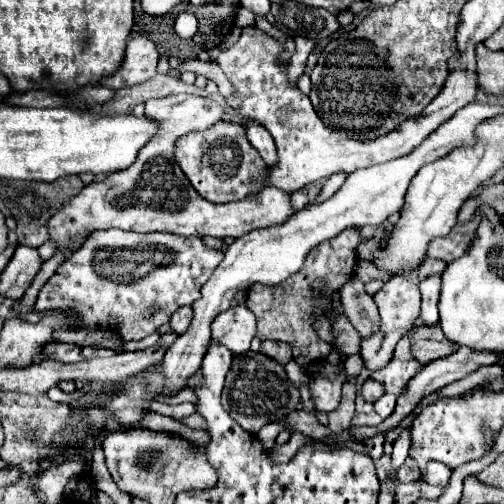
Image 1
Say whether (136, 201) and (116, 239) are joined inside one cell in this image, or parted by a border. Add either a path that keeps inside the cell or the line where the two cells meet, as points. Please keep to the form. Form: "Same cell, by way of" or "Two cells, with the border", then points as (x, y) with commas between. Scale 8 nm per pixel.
Two cells, with the border (86, 239), (94, 232), (109, 229), (139, 232), (141, 235), (167, 232), (177, 234), (178, 236), (202, 239)

